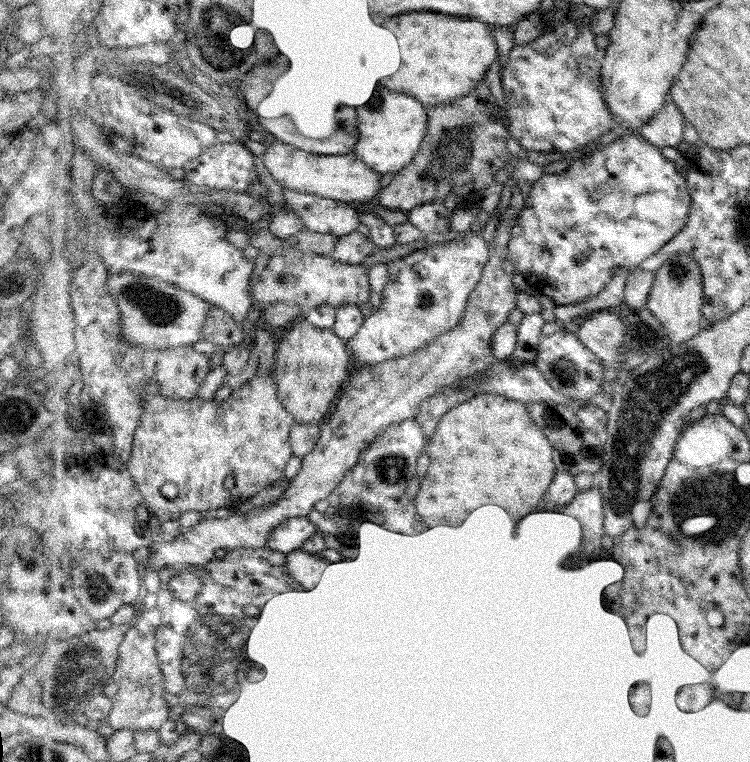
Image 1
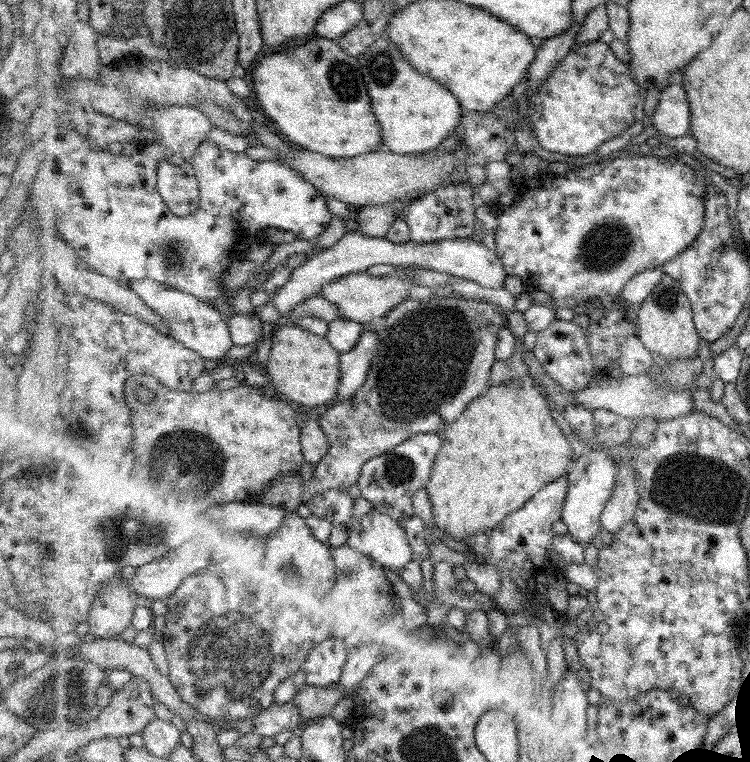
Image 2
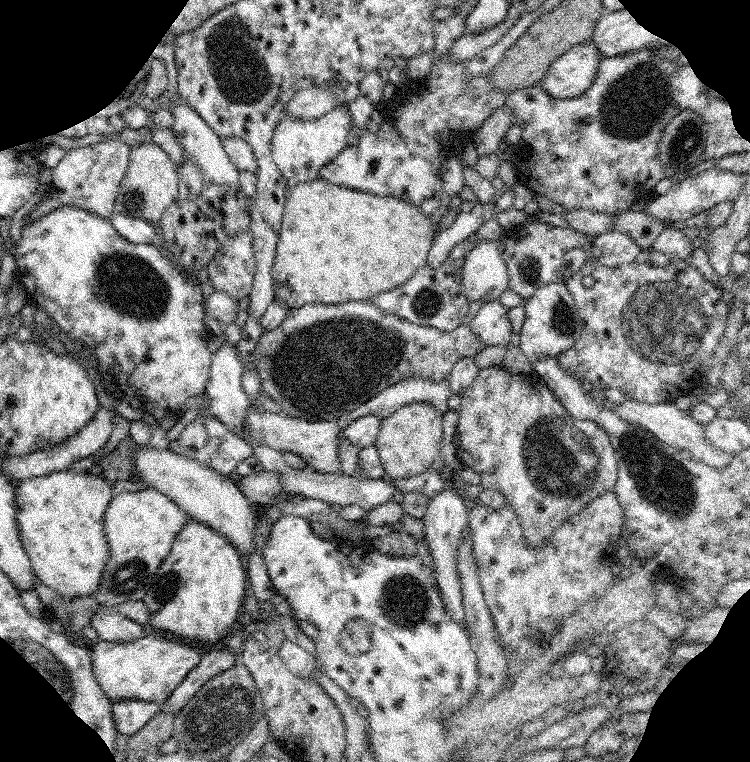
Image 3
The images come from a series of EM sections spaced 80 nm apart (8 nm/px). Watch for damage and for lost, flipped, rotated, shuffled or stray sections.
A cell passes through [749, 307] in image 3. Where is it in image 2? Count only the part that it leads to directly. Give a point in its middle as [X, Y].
[162, 737]

